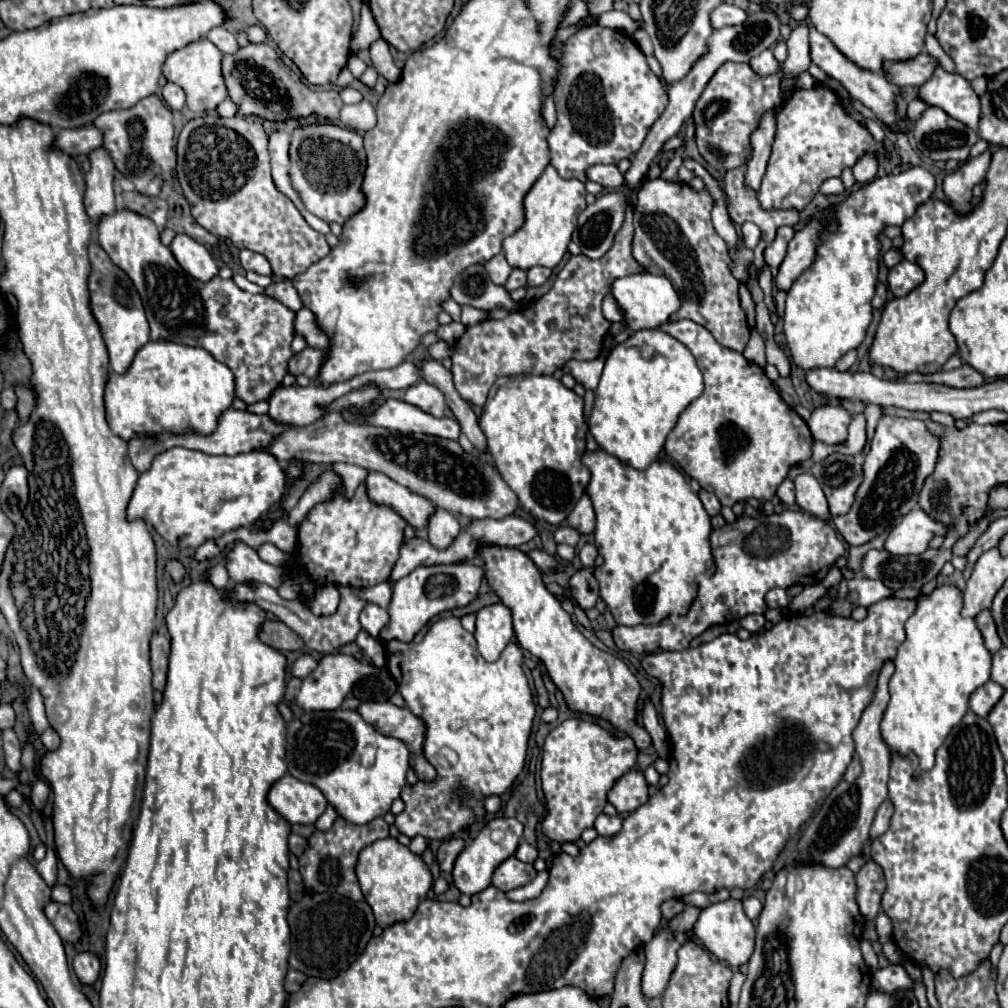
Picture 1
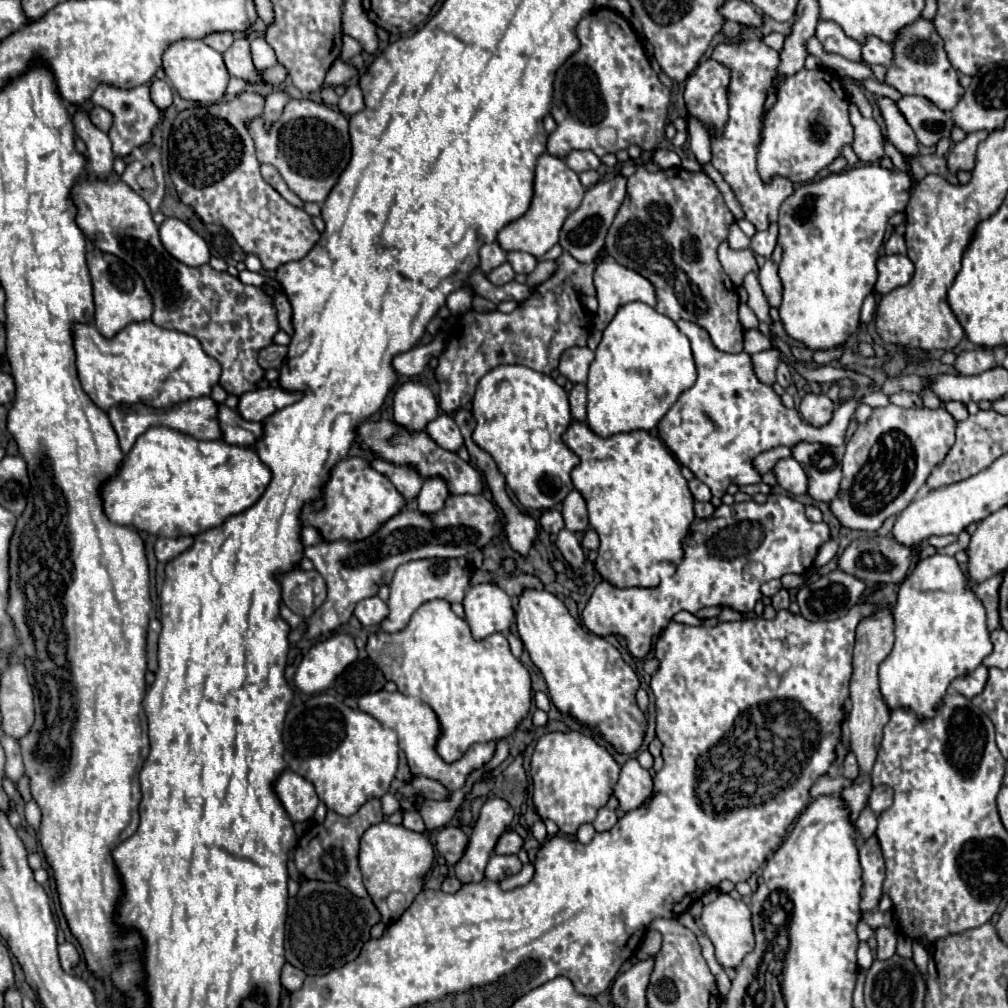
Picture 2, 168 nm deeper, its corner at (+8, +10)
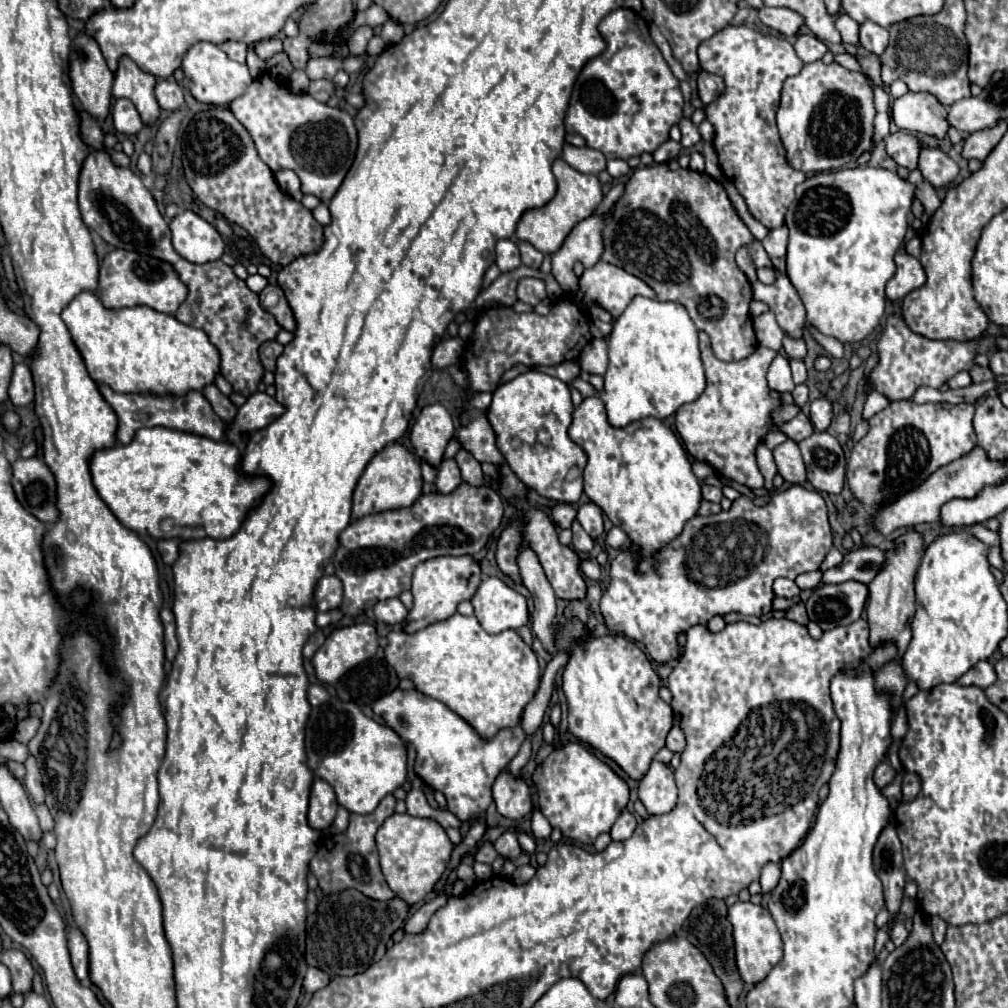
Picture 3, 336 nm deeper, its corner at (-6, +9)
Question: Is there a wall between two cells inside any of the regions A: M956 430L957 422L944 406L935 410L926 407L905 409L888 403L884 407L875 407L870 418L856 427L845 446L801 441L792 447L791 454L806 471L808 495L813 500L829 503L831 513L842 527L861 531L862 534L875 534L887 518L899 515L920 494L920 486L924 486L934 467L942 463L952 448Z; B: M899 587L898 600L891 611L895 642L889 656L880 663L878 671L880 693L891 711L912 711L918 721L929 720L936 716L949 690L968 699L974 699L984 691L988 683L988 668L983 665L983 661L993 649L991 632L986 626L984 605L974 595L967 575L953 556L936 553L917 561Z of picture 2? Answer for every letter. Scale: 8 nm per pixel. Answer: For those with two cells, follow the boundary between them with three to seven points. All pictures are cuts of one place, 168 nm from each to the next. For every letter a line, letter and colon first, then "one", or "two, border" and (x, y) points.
A: two, border (845, 446), (840, 465), (842, 475), (839, 490), (828, 502)
B: two, border (982, 664), (980, 663), (968, 673), (956, 677), (951, 682), (950, 689)

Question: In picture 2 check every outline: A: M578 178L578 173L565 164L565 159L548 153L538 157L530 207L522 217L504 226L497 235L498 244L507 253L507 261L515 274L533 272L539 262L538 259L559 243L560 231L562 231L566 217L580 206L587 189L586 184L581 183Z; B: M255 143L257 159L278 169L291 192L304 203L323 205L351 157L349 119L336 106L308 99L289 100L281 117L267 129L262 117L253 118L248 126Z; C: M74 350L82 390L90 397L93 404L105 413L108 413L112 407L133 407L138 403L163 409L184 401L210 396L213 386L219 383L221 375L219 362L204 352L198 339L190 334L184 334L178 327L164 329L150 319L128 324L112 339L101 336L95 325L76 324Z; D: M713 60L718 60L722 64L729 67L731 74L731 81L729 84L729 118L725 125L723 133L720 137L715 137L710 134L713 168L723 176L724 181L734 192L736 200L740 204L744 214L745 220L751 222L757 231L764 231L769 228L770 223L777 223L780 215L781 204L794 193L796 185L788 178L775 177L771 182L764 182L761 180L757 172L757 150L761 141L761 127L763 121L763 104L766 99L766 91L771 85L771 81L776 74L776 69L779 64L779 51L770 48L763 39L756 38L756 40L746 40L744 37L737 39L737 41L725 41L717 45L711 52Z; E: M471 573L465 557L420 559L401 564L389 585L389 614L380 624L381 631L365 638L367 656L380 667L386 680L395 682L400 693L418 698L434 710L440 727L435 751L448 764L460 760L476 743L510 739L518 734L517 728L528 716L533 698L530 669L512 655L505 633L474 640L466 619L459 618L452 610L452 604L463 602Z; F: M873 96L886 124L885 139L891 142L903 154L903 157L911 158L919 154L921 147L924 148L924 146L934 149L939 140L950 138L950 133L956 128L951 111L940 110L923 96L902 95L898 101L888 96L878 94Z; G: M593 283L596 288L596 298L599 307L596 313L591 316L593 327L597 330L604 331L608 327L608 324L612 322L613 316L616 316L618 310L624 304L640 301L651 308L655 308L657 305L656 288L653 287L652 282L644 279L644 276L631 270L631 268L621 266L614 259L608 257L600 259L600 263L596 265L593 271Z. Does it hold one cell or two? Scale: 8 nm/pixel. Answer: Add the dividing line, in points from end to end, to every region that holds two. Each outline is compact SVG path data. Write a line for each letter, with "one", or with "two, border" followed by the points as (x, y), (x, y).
A: two, border (506, 252), (514, 250), (526, 251), (537, 259)
B: one
C: one
D: one
E: two, border (450, 605), (445, 599), (430, 599), (411, 616), (402, 629), (391, 633), (381, 631)
F: two, border (896, 101), (897, 108), (911, 128), (915, 140), (921, 146)
G: one

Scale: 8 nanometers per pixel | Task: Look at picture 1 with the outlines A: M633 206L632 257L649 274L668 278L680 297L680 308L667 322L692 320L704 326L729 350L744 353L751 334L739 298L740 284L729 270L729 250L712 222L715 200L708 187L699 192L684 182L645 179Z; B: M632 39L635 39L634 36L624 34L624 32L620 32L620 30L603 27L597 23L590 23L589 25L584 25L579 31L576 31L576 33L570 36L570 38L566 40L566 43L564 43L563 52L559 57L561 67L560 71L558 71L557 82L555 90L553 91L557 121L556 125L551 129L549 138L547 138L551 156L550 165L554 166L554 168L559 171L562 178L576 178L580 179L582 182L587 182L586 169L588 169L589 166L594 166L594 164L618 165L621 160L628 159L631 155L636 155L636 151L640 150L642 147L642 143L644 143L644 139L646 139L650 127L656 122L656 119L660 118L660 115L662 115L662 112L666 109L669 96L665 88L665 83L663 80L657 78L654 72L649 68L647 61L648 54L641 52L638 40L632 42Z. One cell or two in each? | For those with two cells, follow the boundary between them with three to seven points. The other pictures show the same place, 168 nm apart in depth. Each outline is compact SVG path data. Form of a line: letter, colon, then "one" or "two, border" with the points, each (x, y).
A: one
B: one

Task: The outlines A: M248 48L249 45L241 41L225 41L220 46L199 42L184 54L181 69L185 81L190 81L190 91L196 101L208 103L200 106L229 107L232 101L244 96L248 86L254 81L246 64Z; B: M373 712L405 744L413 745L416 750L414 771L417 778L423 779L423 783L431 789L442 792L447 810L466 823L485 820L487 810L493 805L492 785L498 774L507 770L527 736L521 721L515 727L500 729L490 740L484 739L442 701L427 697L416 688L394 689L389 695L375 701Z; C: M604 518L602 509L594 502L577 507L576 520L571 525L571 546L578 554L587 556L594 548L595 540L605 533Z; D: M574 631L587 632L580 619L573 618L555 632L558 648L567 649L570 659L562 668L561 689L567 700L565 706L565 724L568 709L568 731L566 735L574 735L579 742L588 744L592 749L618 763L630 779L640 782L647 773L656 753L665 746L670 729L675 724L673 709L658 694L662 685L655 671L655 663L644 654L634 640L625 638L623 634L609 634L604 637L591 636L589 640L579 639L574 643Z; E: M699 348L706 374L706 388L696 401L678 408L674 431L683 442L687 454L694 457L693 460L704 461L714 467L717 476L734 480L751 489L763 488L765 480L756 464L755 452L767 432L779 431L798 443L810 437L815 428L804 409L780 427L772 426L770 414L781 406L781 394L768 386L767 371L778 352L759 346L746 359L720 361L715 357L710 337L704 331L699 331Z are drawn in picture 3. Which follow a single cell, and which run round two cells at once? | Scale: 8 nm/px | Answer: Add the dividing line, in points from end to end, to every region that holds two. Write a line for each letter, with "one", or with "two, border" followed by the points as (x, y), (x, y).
A: two, border (220, 46), (230, 58), (245, 64)
B: one
C: two, border (576, 520), (584, 530), (594, 540)
D: one
E: one

